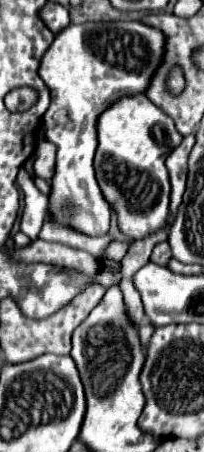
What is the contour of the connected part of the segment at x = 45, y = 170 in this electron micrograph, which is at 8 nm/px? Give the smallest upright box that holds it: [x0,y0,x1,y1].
[34,132,56,180]

